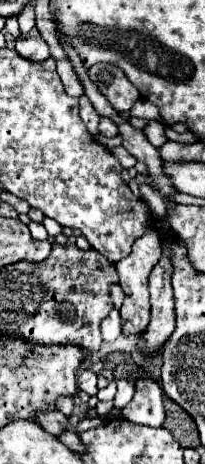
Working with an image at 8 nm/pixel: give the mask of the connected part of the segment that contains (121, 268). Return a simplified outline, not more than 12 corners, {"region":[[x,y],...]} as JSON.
{"region":[[147,231],[117,263],[123,335],[149,325],[147,279],[161,239]]}

